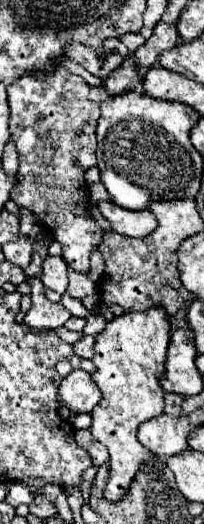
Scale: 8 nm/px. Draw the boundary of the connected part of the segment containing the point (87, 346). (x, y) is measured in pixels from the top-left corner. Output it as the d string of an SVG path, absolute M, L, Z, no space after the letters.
M84 336L82 340L78 340L78 342L74 344L76 354L80 354L80 356L84 356L84 358L94 358L94 342L96 342L94 336Z

